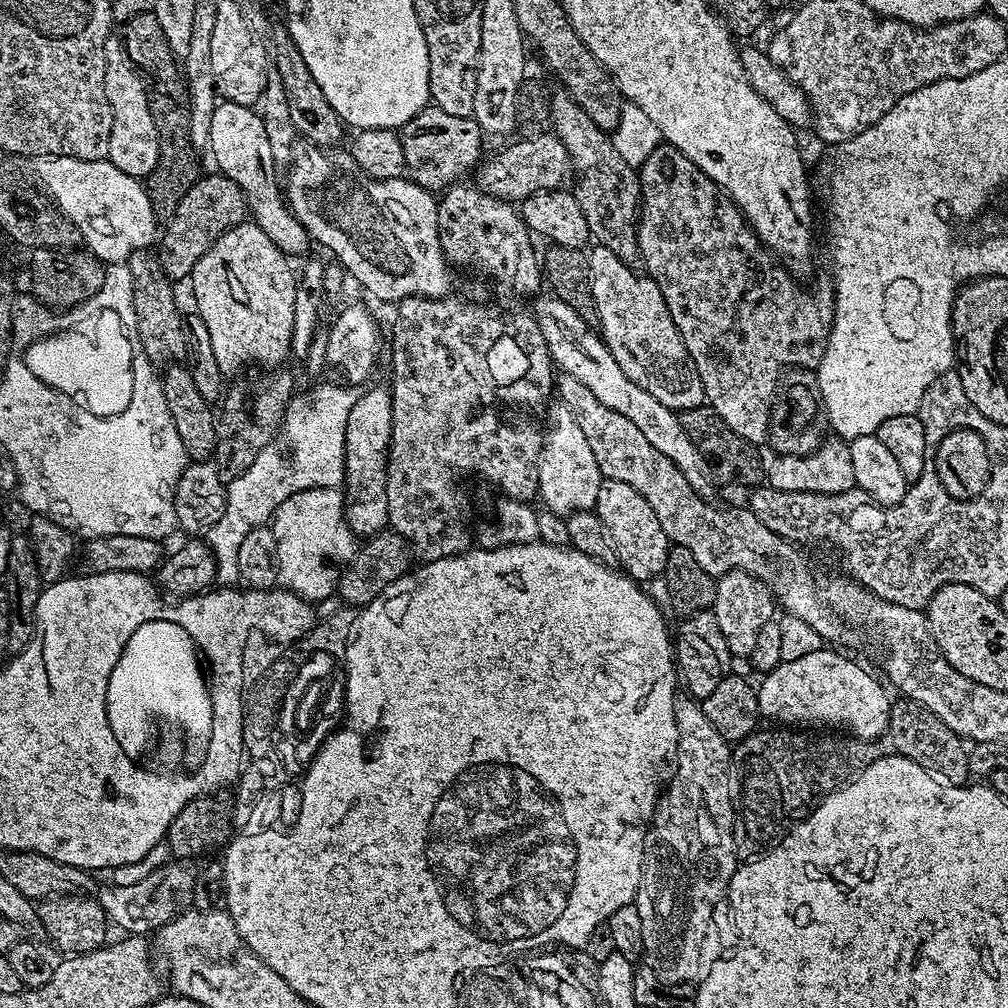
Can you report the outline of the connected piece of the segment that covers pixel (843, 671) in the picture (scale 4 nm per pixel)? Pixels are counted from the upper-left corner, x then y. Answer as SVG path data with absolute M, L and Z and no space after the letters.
M828 646L820 647L816 652L805 654L802 658L795 658L794 661L781 662L761 680L764 681L758 684L757 691L759 715L777 720L780 723L777 725L780 726L813 724L816 727L813 729L816 730L843 730L857 736L859 740L874 740L886 730L888 715L892 713L893 701L888 700L889 689L883 683L880 685L862 665L855 664L850 657L843 656L840 650L833 650Z

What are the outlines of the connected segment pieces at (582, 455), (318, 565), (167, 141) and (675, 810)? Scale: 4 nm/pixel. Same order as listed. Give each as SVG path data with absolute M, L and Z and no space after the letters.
M559 402L553 404L552 409L547 409L547 428L542 436L538 496L539 499L544 499L543 507L549 513L567 518L576 512L591 512L595 509L602 477L598 470L598 462L590 451L590 442L586 442L582 429L578 427L578 422L574 422L568 407Z
M311 488L302 490L276 508L270 527L278 546L279 583L288 591L304 597L309 602L324 600L337 591L342 569L358 551L357 537L352 535L348 520L344 516L345 497L340 488Z
M155 96L149 99L150 114L153 115L153 124L157 130L158 162L154 170L146 177L148 197L157 217L167 218L174 214L178 202L186 198L186 190L194 186L202 175L200 164L196 161L198 150L190 138L188 113L185 105L180 104L172 96Z
M685 694L685 696L681 695L674 707L674 755L676 768L670 772L670 779L667 781L659 804L656 805L656 814L652 817L652 822L648 826L648 832L642 841L642 871L640 874L640 885L635 889L636 899L634 901L638 914L642 917L644 956L647 963L651 964L653 973L660 984L666 980L689 981L695 978L697 952L700 952L701 939L706 936L706 932L710 928L710 920L714 910L712 901L727 893L728 883L732 881L732 875L736 873L738 867L738 853L736 851L736 843L734 842L736 805L738 803L737 797L734 795L734 752L730 747L729 741L724 740L722 734L710 724L710 720L706 718L701 705L688 694Z

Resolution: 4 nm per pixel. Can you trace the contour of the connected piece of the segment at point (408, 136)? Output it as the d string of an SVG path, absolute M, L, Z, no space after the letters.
M435 106L423 108L410 123L404 125L400 136L407 179L423 188L436 190L456 170L477 163L480 139L482 133L471 116L446 114L446 110Z

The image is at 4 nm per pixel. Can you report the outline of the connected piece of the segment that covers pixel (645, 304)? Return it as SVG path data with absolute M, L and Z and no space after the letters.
M593 247L593 252L587 253L588 258L588 281L592 287L592 297L596 307L595 319L600 320L599 335L602 337L604 344L610 350L614 362L646 394L658 398L662 406L673 410L683 410L686 408L698 408L705 403L704 387L702 378L698 378L698 370L674 326L674 318L670 318L670 310L662 298L662 290L654 283L652 277L647 274L639 276L634 270L633 265L624 264L614 250Z

